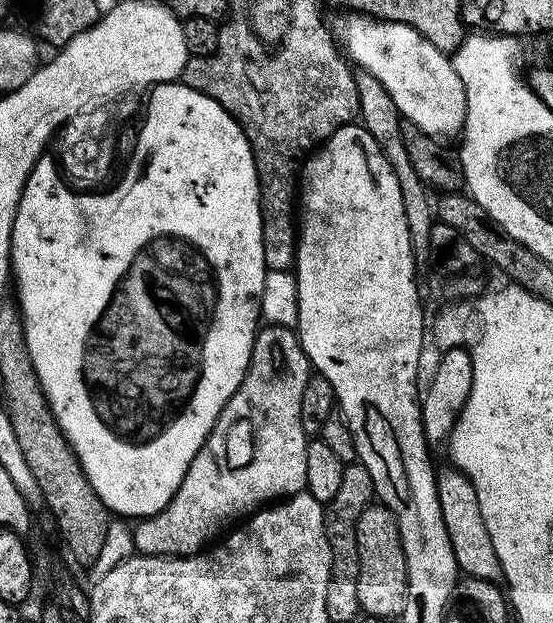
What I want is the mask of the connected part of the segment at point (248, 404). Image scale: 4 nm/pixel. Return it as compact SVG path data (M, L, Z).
M264 324L256 332L243 381L225 403L193 463L189 463L185 479L181 479L181 487L177 487L173 499L169 499L164 509L152 517L134 522L136 554L145 557L190 557L260 507L306 490L305 451L309 434L301 427L301 395L305 395L305 383L312 375L311 361L305 355L294 328Z

